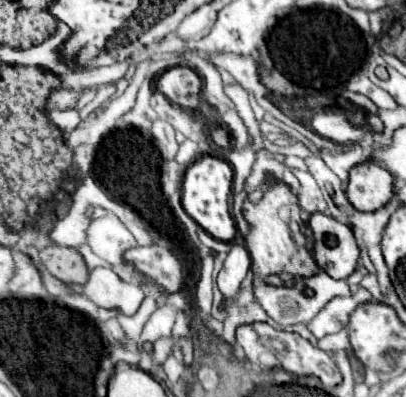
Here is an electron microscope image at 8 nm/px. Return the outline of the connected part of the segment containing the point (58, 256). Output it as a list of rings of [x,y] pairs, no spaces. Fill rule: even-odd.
[[[43,248],[41,252],[41,260],[45,264],[45,268],[55,276],[59,278],[61,282],[69,284],[69,282],[87,282],[87,266],[85,266],[85,260],[83,256],[79,254],[79,250],[75,248]],[[81,272],[81,276],[77,274]]]

